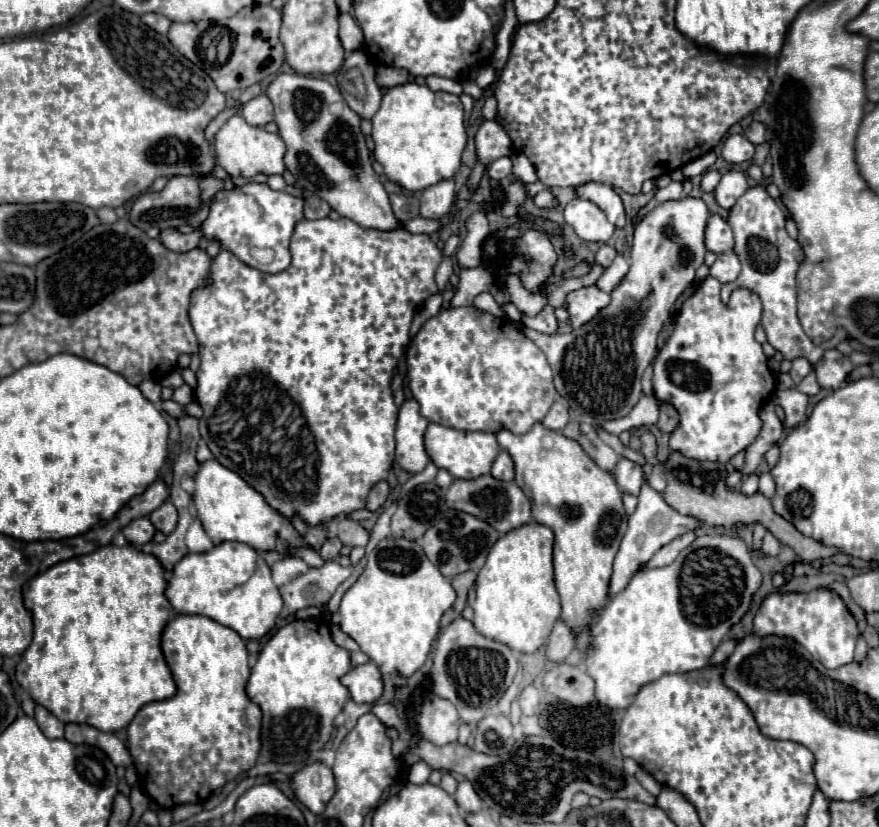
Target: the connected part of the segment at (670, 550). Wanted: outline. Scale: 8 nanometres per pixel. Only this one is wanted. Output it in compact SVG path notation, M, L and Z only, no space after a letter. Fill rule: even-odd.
M687 531L685 535L681 535L681 537L673 539L671 543L667 543L665 547L661 547L661 549L651 557L651 561L647 563L647 567L649 567L649 569L655 569L655 567L671 565L671 563L675 561L675 557L677 557L685 547L689 547L689 545L693 543L693 539L695 539L695 537L697 537L697 535L695 535L695 531Z

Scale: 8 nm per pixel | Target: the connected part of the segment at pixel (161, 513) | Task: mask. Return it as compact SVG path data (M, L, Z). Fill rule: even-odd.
M165 501L159 509L155 509L149 515L149 519L155 525L155 529L159 529L163 535L169 535L177 525L177 511L175 511L171 501Z

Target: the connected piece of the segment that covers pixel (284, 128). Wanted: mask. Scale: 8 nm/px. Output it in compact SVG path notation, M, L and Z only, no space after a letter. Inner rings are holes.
M279 73L265 89L265 95L275 105L275 123L279 127L279 135L287 145L285 165L293 173L297 187L325 199L341 217L355 221L365 229L393 231L401 229L401 221L393 215L389 195L383 189L379 175L371 167L371 155L365 145L365 137L359 129L361 117L347 105L341 91L333 87L329 81L319 77L303 77L297 73Z

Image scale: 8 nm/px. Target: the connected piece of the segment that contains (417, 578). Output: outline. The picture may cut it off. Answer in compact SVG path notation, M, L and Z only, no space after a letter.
M387 537L367 555L367 569L345 593L339 607L339 625L349 637L357 641L361 651L381 669L383 675L399 673L409 677L427 661L433 641L439 635L441 617L453 603L455 591L451 581L441 575L441 571L427 559L427 555L423 555L421 545L417 541Z

